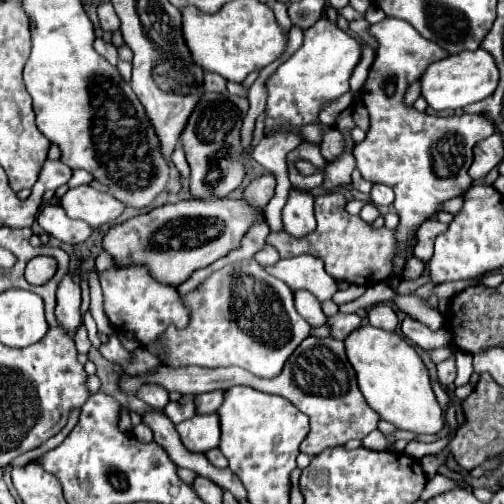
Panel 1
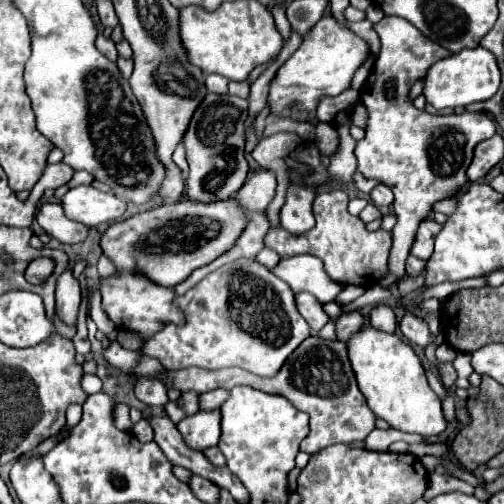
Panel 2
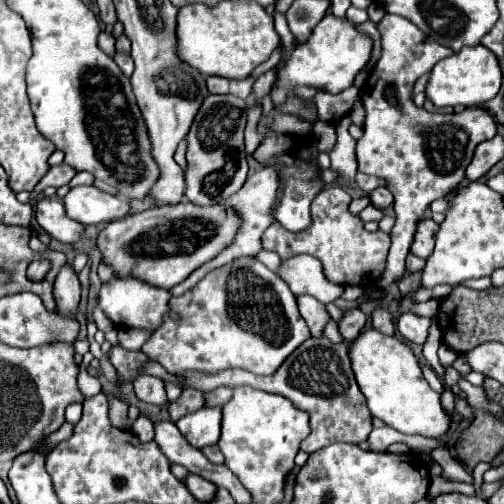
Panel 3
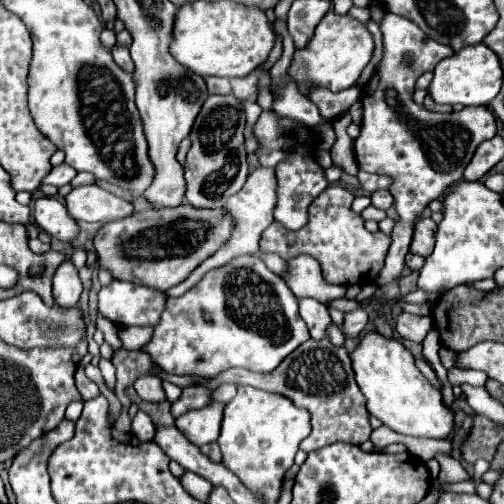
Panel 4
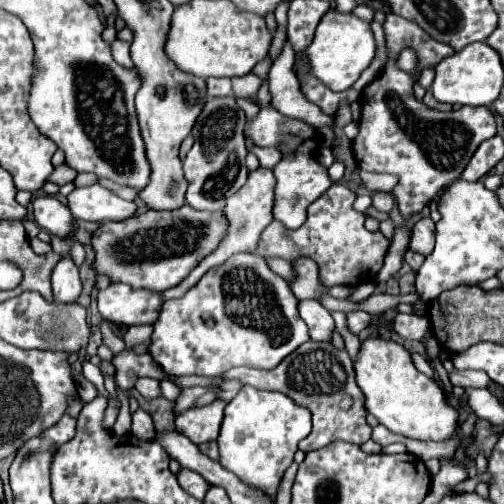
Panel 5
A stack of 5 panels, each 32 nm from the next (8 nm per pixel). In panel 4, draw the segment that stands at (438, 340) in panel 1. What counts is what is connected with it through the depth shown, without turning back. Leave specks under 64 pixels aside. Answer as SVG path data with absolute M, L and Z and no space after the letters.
M400 314L396 320L396 330L403 339L422 343L432 327L432 318L414 316L414 314Z

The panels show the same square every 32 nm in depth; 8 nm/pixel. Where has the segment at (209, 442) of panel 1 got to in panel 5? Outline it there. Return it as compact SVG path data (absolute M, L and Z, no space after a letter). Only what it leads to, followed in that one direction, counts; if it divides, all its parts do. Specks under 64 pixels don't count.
M214 400L210 406L190 408L176 416L176 430L188 436L194 444L212 442L218 438L224 406L226 402Z

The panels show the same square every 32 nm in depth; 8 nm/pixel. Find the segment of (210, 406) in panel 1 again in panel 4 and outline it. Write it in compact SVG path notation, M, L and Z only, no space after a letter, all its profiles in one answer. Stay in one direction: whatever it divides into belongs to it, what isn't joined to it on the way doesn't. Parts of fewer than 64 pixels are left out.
M222 384L212 392L212 402L224 402L228 404L236 394L236 386L234 384Z

